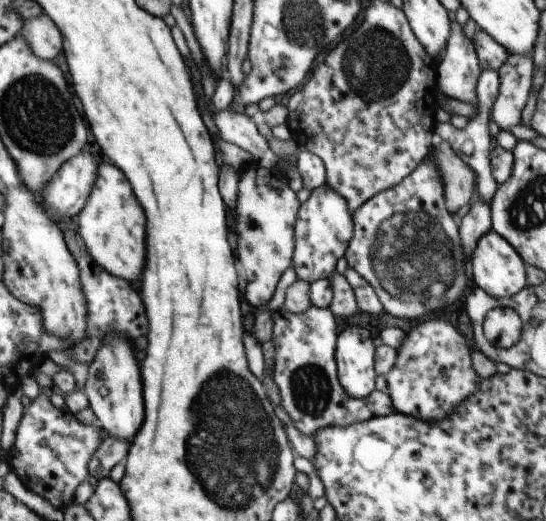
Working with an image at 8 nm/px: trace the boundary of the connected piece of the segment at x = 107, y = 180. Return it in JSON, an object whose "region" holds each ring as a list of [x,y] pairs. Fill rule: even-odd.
{"region":[[[100,165],[100,183],[96,183],[88,205],[78,217],[78,229],[98,265],[128,283],[140,277],[144,269],[144,213],[130,191],[126,175],[116,165]]]}

